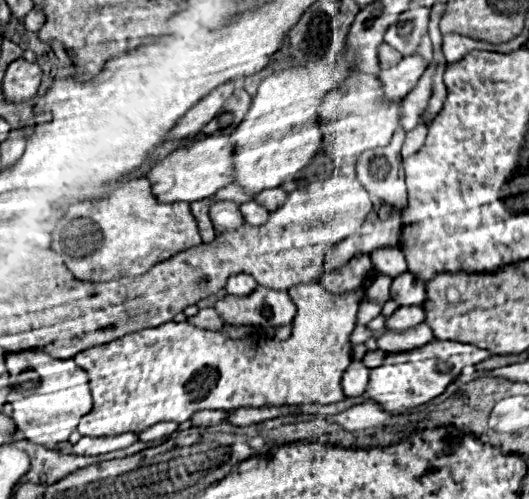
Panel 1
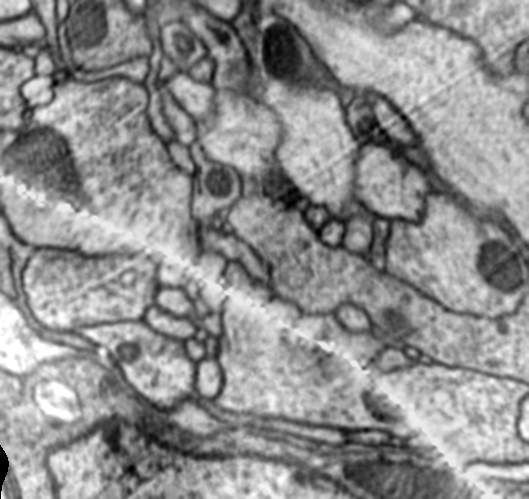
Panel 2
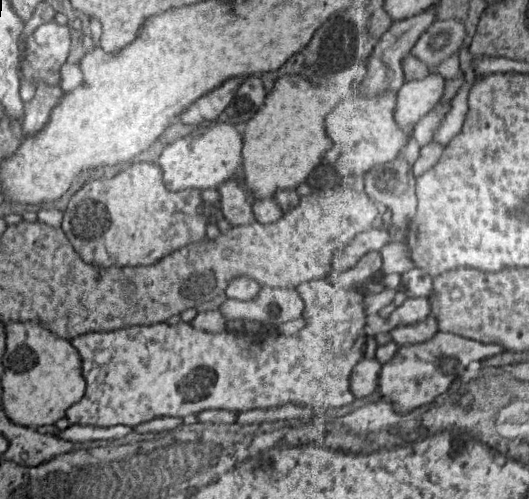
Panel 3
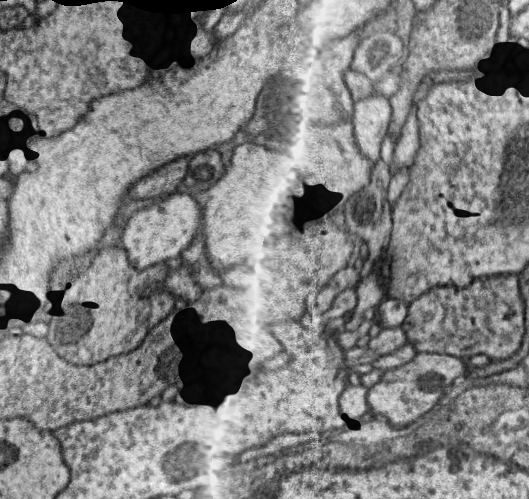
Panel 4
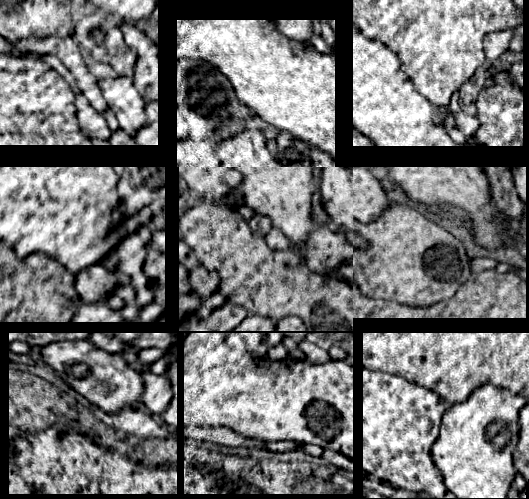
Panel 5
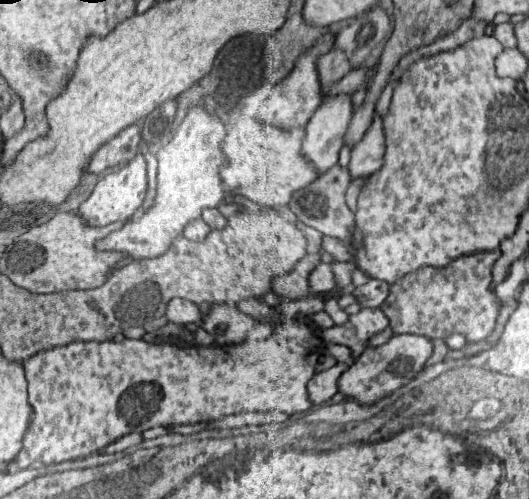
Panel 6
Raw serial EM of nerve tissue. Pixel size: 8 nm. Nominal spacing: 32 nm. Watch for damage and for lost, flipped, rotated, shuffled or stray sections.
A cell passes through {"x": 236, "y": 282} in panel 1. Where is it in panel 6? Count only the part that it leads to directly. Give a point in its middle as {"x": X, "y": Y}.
{"x": 181, "y": 313}

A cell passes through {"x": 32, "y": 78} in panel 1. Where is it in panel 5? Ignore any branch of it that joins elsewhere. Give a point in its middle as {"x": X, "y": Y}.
{"x": 502, "y": 110}

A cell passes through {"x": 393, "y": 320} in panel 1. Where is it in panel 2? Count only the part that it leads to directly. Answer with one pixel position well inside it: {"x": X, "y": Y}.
{"x": 173, "y": 303}

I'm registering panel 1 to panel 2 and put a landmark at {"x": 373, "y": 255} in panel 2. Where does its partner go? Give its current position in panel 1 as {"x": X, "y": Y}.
{"x": 210, "y": 230}

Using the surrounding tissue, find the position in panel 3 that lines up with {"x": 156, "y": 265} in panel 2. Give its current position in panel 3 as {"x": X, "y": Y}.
{"x": 433, "y": 280}

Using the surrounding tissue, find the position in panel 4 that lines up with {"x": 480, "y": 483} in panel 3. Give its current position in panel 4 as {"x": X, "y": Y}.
{"x": 484, "y": 494}

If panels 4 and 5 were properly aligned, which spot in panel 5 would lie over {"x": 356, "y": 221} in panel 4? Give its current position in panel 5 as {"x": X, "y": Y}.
{"x": 159, "y": 187}

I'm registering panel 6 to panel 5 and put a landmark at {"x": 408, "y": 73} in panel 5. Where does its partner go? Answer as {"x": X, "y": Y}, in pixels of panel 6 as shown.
{"x": 67, "y": 71}

